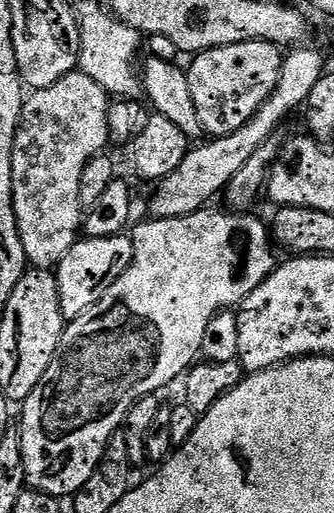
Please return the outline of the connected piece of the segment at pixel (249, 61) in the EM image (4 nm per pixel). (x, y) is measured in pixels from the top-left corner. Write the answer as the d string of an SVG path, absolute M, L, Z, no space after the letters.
M267 42L228 44L193 55L191 62L194 63L188 66L186 76L203 131L215 138L222 138L236 132L236 128L244 128L244 124L256 116L260 104L272 96L282 75L283 57L279 47Z

